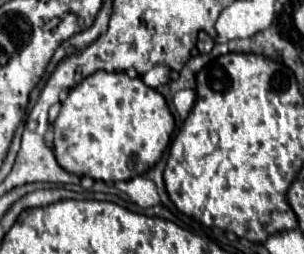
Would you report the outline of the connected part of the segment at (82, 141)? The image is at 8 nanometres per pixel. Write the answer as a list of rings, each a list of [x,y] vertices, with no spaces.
[[[96,72],[74,86],[62,102],[62,110],[54,122],[54,154],[58,164],[76,176],[90,176],[106,182],[132,180],[142,176],[160,160],[162,152],[170,144],[172,132],[174,118],[158,90],[146,86],[142,78],[130,78],[124,72]]]

